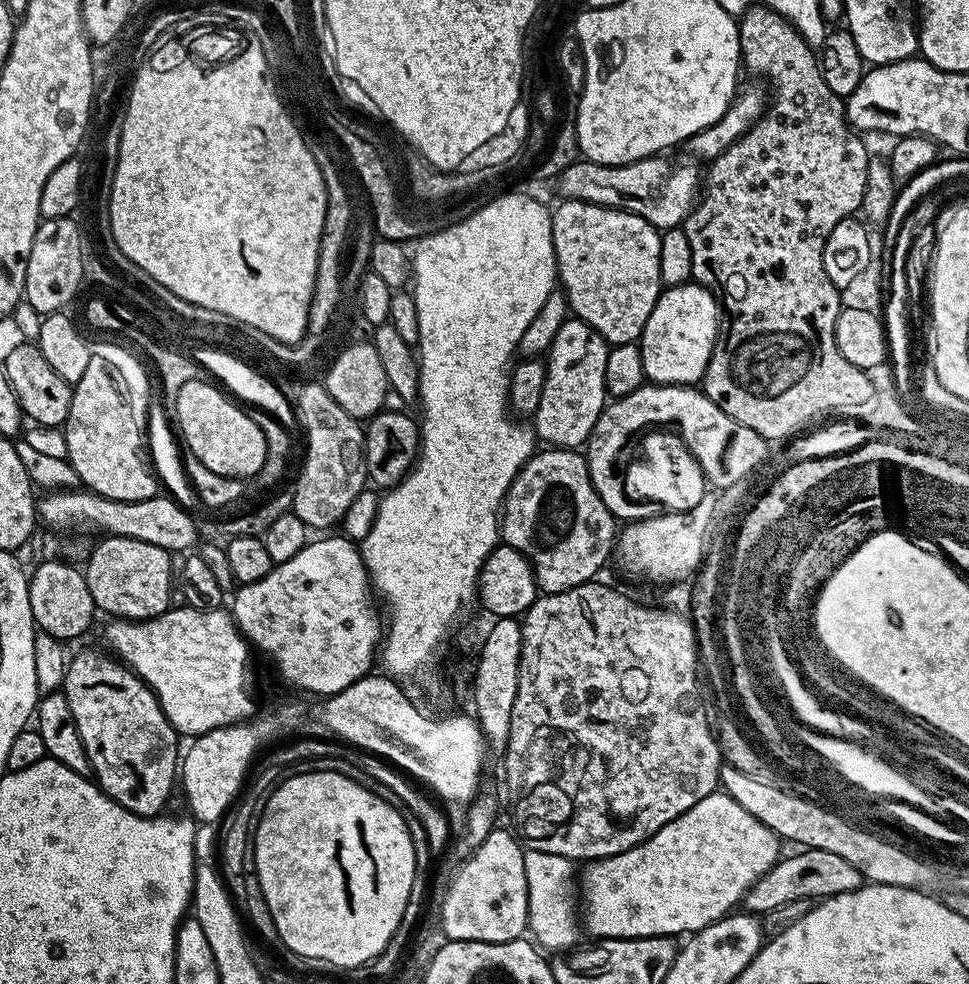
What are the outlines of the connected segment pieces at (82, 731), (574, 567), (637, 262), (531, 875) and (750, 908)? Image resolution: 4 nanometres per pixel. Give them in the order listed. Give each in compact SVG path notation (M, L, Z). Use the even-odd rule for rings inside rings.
M80 652L76 657L73 658L72 656L67 661L67 672L64 676L62 690L66 694L66 702L70 702L70 714L74 714L74 722L78 726L78 734L84 743L88 761L92 763L95 783L99 784L112 799L117 800L126 810L130 810L139 816L159 816L165 811L164 803L172 796L172 783L175 785L178 780L178 761L182 756L181 749L179 747L176 749L178 733L166 718L164 711L161 710L160 703L156 701L156 695L152 693L152 689L127 664L113 658L111 655L108 656L103 656L100 652Z
M551 446L543 450L529 458L506 494L502 540L531 562L537 589L547 594L599 577L600 567L613 555L618 521L594 490L587 459L579 451Z
M564 198L559 202L557 208L551 209L556 274L559 287L568 297L571 315L602 334L609 345L637 343L646 326L646 318L650 318L650 310L654 310L662 291L658 266L661 233L641 216L620 208L603 208L588 200Z
M533 848L525 851L524 869L528 887L527 931L533 932L531 935L541 949L568 950L577 943L575 940L576 924L578 928L578 888L574 883L574 876L572 880L572 874L568 871L573 866L573 861L558 854L546 854Z
M805 848L796 850L793 856L785 855L777 860L776 865L766 874L762 874L748 887L742 901L742 908L748 914L763 914L778 906L786 906L786 902L794 902L798 898L806 898L813 902L827 900L829 896L846 894L862 887L862 877L846 858L838 858L838 854L830 854L830 850Z

